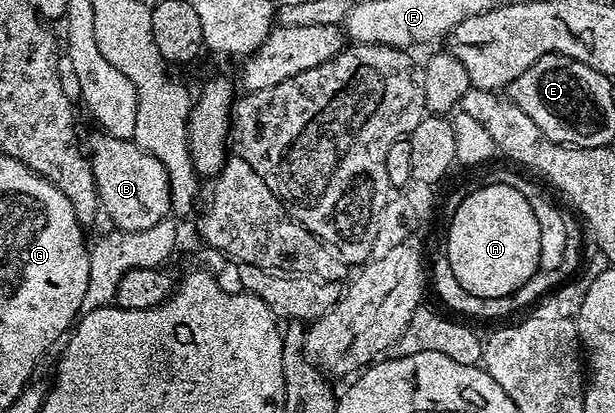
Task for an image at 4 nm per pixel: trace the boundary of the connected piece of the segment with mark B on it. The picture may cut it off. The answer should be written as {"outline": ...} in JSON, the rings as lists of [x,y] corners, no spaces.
{"outline":[[[97,132],[91,140],[89,159],[96,182],[98,205],[118,231],[143,231],[172,211],[172,191],[164,161],[141,147],[132,139],[119,139]]]}

